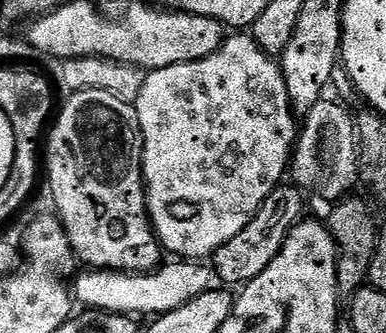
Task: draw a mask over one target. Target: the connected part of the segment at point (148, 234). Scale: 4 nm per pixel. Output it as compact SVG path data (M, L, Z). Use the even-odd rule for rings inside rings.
M77 90L67 97L46 134L46 174L48 170L48 190L56 205L55 213L72 245L72 253L93 270L147 274L161 265L162 247L148 218L148 199L144 193L144 137L135 105L101 90Z

